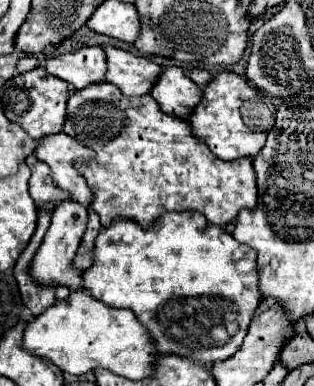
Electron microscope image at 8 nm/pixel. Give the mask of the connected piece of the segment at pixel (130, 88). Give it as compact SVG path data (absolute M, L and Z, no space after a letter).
M101 46L101 48L107 56L107 74L105 74L107 82L119 86L125 96L143 96L151 90L161 70L159 64L115 46Z

